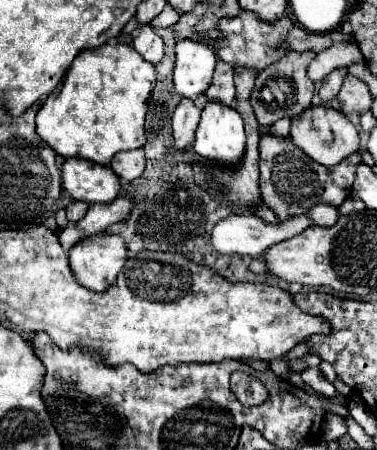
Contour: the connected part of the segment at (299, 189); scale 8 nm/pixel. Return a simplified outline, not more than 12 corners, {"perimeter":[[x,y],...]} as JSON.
{"perimeter":[[261,125],[261,197],[279,219],[351,195],[359,153],[317,165]]}

